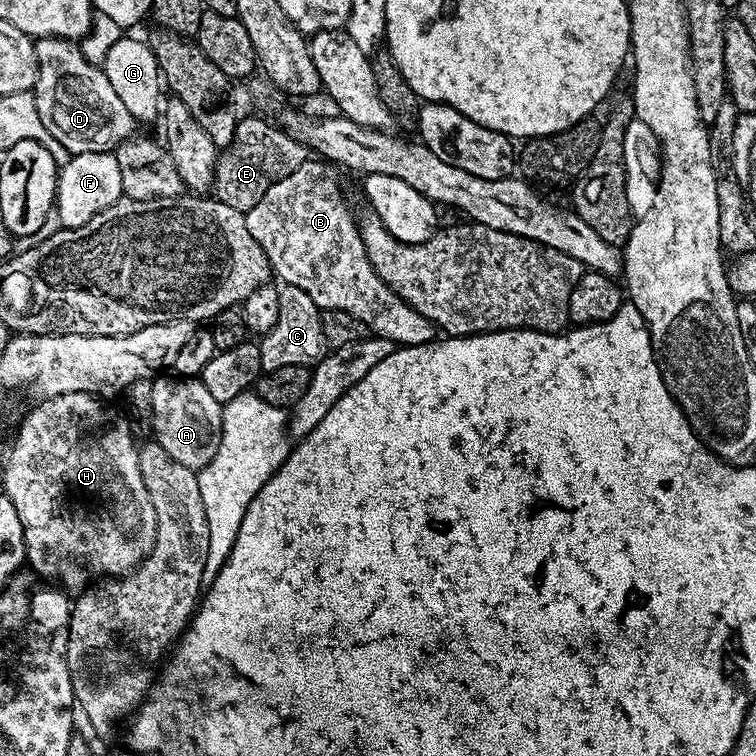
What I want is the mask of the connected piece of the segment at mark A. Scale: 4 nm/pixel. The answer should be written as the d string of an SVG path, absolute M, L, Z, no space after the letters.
M175 374L163 376L153 383L152 432L155 443L160 444L174 462L182 462L182 466L193 470L205 468L210 458L218 454L222 406L198 378L181 378Z

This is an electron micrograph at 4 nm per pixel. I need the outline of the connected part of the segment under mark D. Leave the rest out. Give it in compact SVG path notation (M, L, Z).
M40 38L35 45L38 78L34 95L38 118L42 118L42 126L46 126L46 130L50 130L58 142L62 142L69 154L112 152L137 131L138 121L110 86L103 67L88 62L79 43Z

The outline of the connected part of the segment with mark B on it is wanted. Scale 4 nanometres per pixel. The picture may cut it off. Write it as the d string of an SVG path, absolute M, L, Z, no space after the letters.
M309 158L294 174L282 178L257 204L246 213L246 230L254 234L254 242L262 246L266 258L272 263L275 279L280 284L298 286L298 290L306 290L310 298L322 310L346 310L346 314L354 314L367 326L369 333L378 335L384 340L391 340L393 345L433 343L434 326L425 316L418 314L407 302L374 270L370 258L364 249L360 237L357 217L352 216L346 201L340 197L340 188L334 177L328 173L329 165L316 158Z

